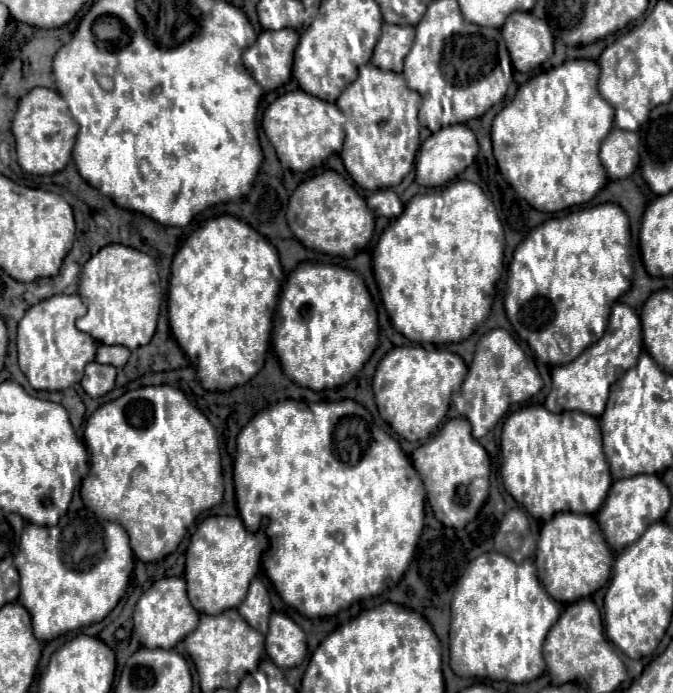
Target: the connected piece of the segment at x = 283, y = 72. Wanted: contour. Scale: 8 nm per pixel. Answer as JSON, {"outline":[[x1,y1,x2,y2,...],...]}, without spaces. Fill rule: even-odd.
{"outline":[[294,28,264,30,258,40,244,50,242,62,254,80,268,92,290,80,296,46,298,32]]}

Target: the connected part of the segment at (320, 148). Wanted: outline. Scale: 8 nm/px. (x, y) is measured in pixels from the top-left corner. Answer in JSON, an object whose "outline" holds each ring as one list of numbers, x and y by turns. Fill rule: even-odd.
{"outline":[[294,90,278,96,262,116,262,130,268,136,268,142,274,146,280,164,294,172,306,172,314,166,320,166,330,154,340,156,346,138,344,126,346,116,340,114,336,104,324,102,312,94,306,94,304,90]]}

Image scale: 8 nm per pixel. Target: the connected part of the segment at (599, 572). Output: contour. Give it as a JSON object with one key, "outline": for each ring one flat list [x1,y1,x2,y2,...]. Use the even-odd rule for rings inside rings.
{"outline":[[558,512,542,528,542,536,536,550,538,578,548,590,548,594,558,602,570,604,580,598,588,598,590,594,600,590,610,578,612,560,612,552,604,542,604,536,592,516]]}

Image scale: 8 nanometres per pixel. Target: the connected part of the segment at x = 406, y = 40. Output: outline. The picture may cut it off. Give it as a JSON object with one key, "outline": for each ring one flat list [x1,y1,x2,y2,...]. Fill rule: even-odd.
{"outline":[[382,24,382,36,374,48,372,64,382,70,402,72,402,62,412,46,412,40,414,40,412,26]]}

